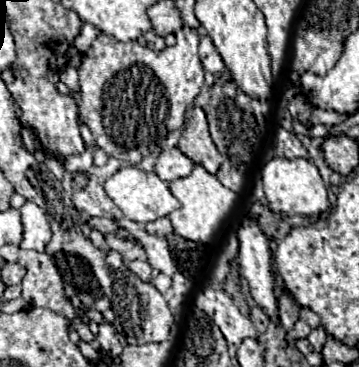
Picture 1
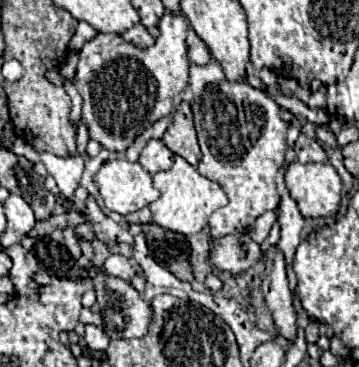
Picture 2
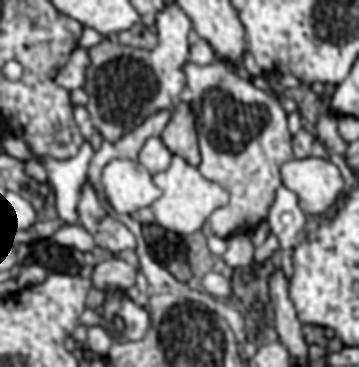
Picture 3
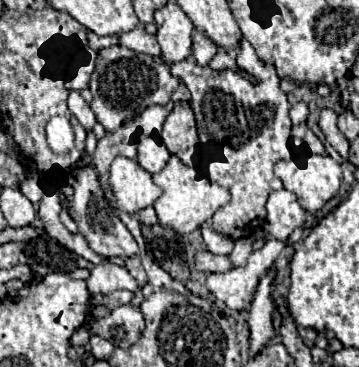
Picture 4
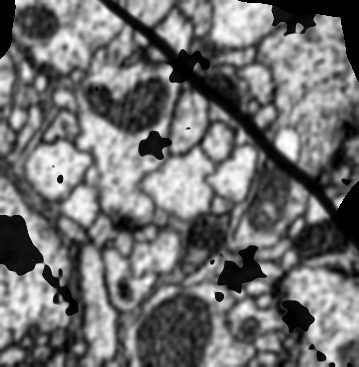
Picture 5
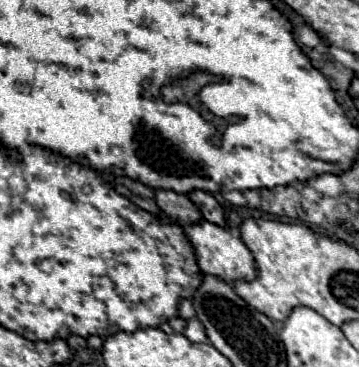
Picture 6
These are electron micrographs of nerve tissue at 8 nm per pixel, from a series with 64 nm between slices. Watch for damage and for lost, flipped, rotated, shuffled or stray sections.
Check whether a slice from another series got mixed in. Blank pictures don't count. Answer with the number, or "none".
6

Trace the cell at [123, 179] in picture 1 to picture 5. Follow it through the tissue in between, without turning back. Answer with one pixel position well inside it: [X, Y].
[232, 179]

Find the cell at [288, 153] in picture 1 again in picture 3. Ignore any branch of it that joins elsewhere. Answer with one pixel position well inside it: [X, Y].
[305, 146]

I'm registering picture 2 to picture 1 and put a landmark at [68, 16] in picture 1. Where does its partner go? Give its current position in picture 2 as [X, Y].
[59, 12]

